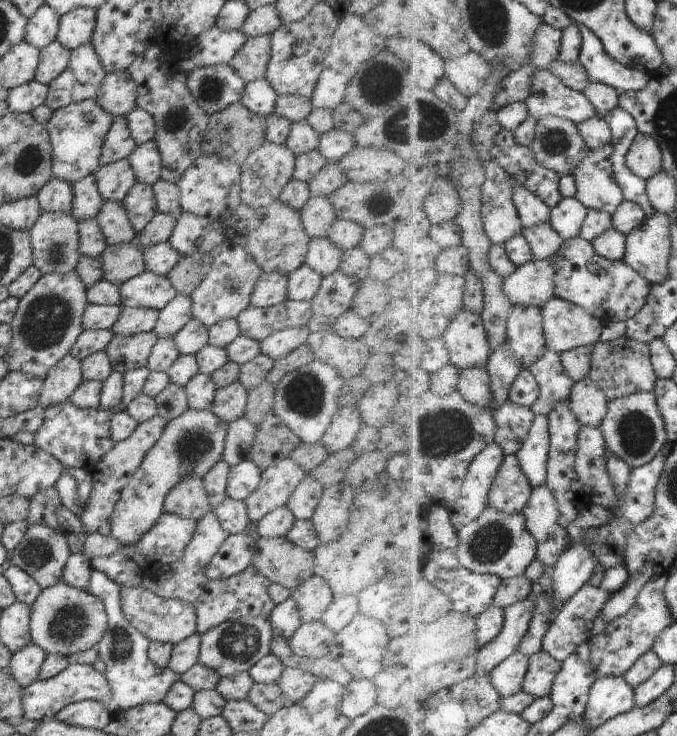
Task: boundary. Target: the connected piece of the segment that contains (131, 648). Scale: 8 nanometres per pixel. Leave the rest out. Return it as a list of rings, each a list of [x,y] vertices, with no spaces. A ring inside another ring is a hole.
[[[98,565],[94,568],[86,591],[102,600],[107,613],[106,632],[95,649],[98,651],[98,663],[102,674],[109,683],[111,695],[104,704],[112,716],[145,703],[163,702],[171,687],[181,678],[180,674],[167,667],[159,668],[150,661],[148,650],[151,641],[125,620],[121,610],[120,590],[121,587],[102,573]]]

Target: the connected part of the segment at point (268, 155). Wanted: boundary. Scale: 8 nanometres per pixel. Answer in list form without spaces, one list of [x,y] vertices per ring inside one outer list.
[[[265,141],[254,150],[241,166],[241,200],[250,207],[266,207],[279,199],[283,187],[293,179],[295,168],[294,154],[286,145]]]

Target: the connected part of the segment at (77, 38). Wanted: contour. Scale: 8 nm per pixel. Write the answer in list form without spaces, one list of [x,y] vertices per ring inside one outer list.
[[[75,9],[60,15],[57,42],[68,51],[91,44],[96,16],[93,9]]]

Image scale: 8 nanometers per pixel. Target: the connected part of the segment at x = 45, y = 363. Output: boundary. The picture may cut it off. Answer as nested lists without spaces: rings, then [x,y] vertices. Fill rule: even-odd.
[[[75,271],[45,276],[22,298],[9,326],[13,338],[3,357],[9,371],[19,371],[44,380],[53,367],[65,358],[83,334],[82,316],[87,308],[87,287]]]

